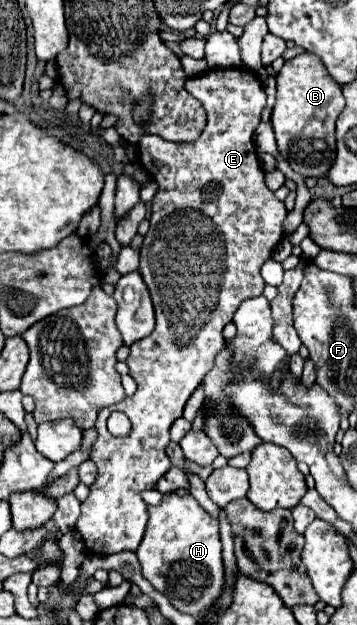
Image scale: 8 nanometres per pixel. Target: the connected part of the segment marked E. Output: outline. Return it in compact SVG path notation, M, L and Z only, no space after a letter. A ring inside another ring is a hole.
M247 68L207 70L199 76L187 78L185 90L195 96L209 114L203 134L195 142L167 142L155 134L143 134L139 140L139 158L145 170L159 184L151 208L151 228L141 246L139 266L153 298L157 326L151 336L131 344L129 358L125 360L131 378L137 382L137 392L125 396L119 404L113 404L113 408L103 408L95 422L97 440L91 446L89 458L97 464L99 474L93 486L89 486L87 500L81 502L81 516L75 524L77 534L91 554L117 554L123 550L137 552L147 524L147 504L141 500L139 492L153 488L171 468L171 462L165 456L169 428L183 414L185 402L211 370L215 354L225 346L223 328L233 320L239 304L263 294L265 280L261 278L261 266L271 258L273 248L283 238L287 208L265 186L265 172L253 146L253 132L259 126L265 108L265 90L261 80ZM115 410L125 412L131 420L131 432L125 438L113 436L107 430L107 418Z

